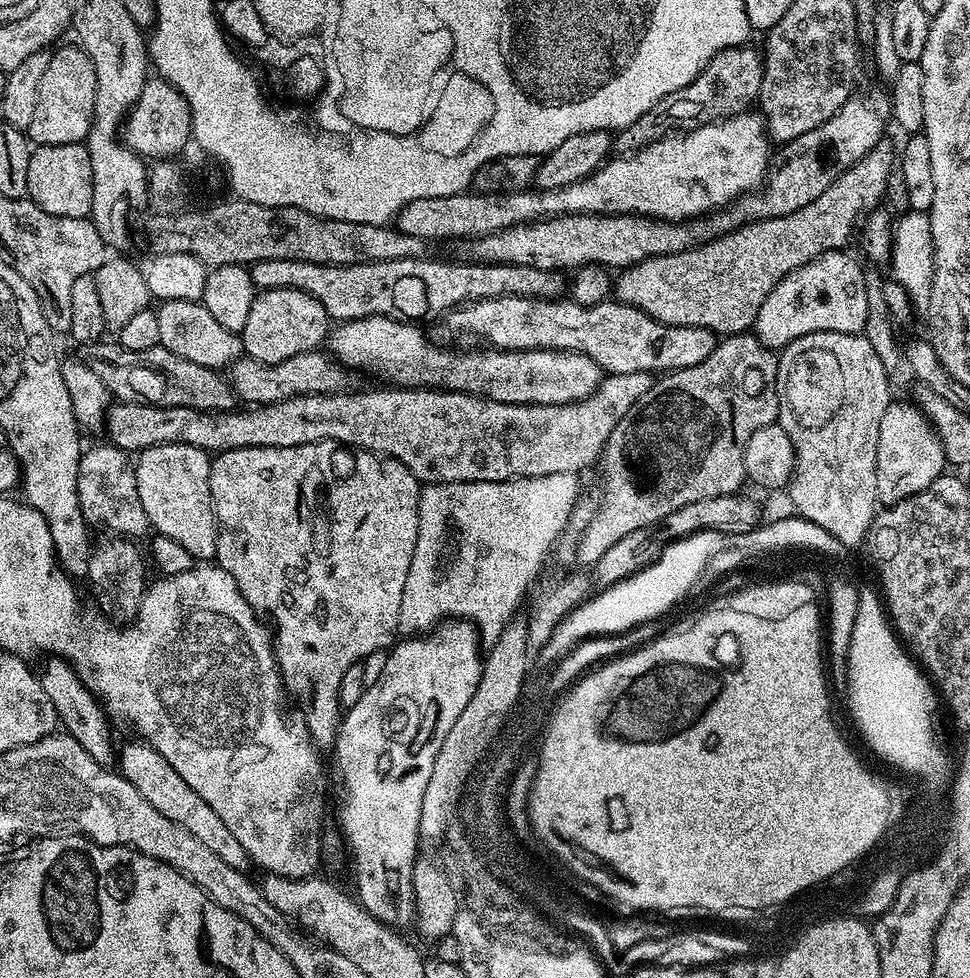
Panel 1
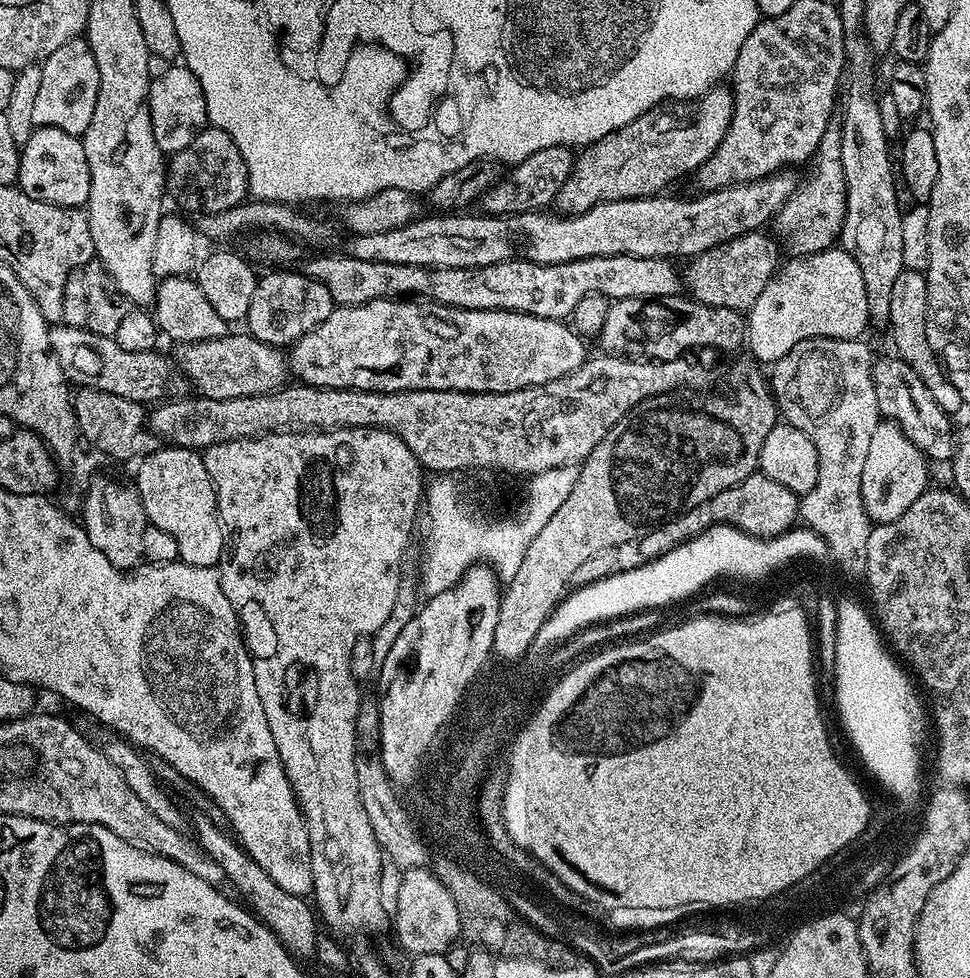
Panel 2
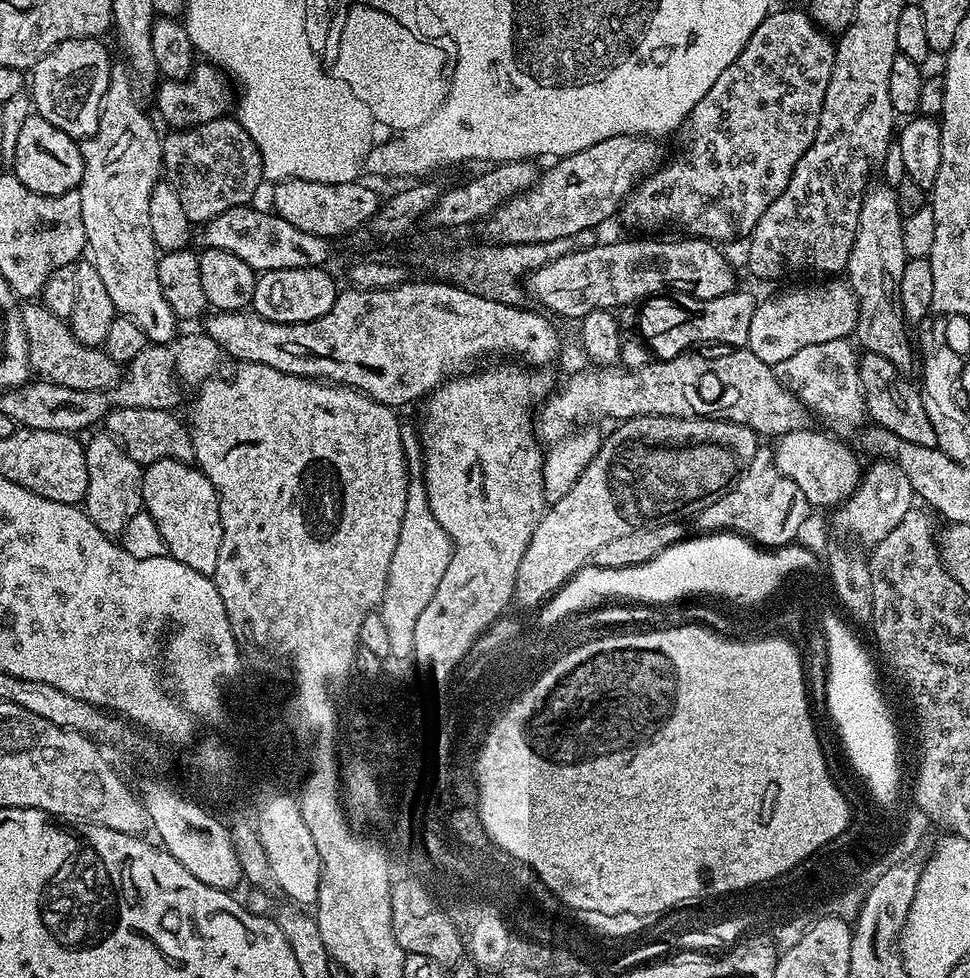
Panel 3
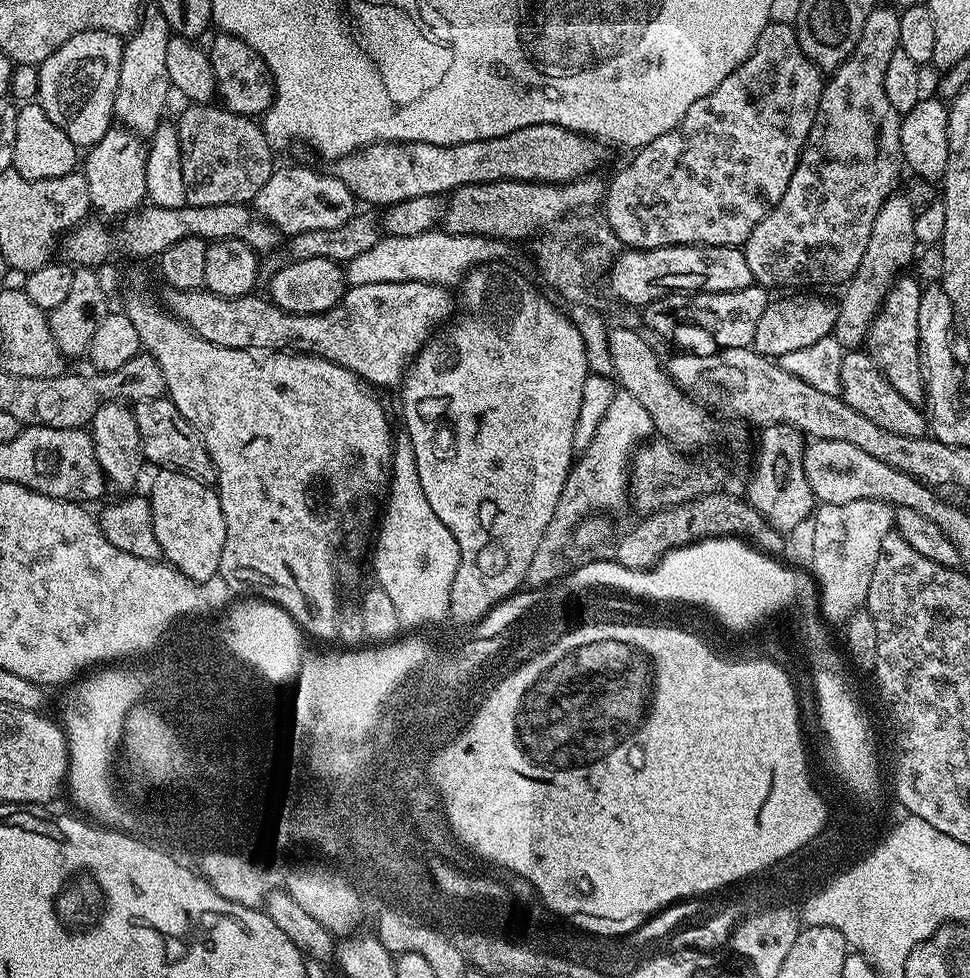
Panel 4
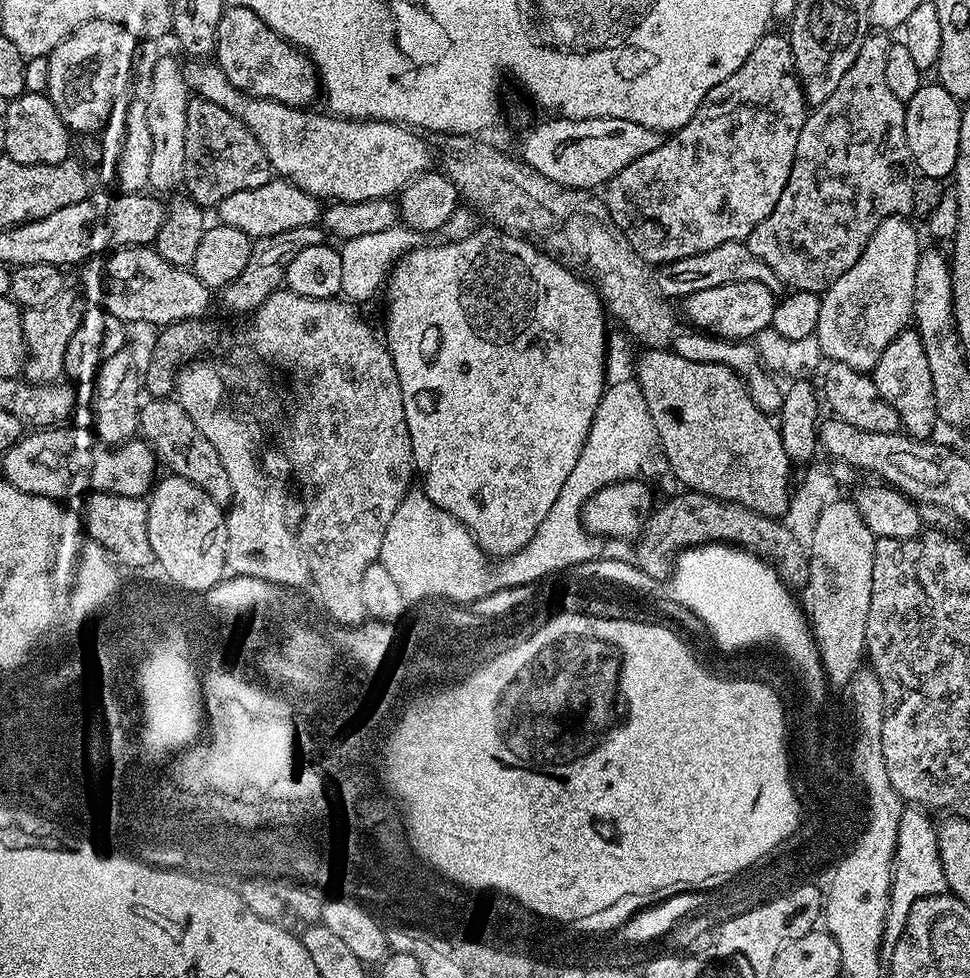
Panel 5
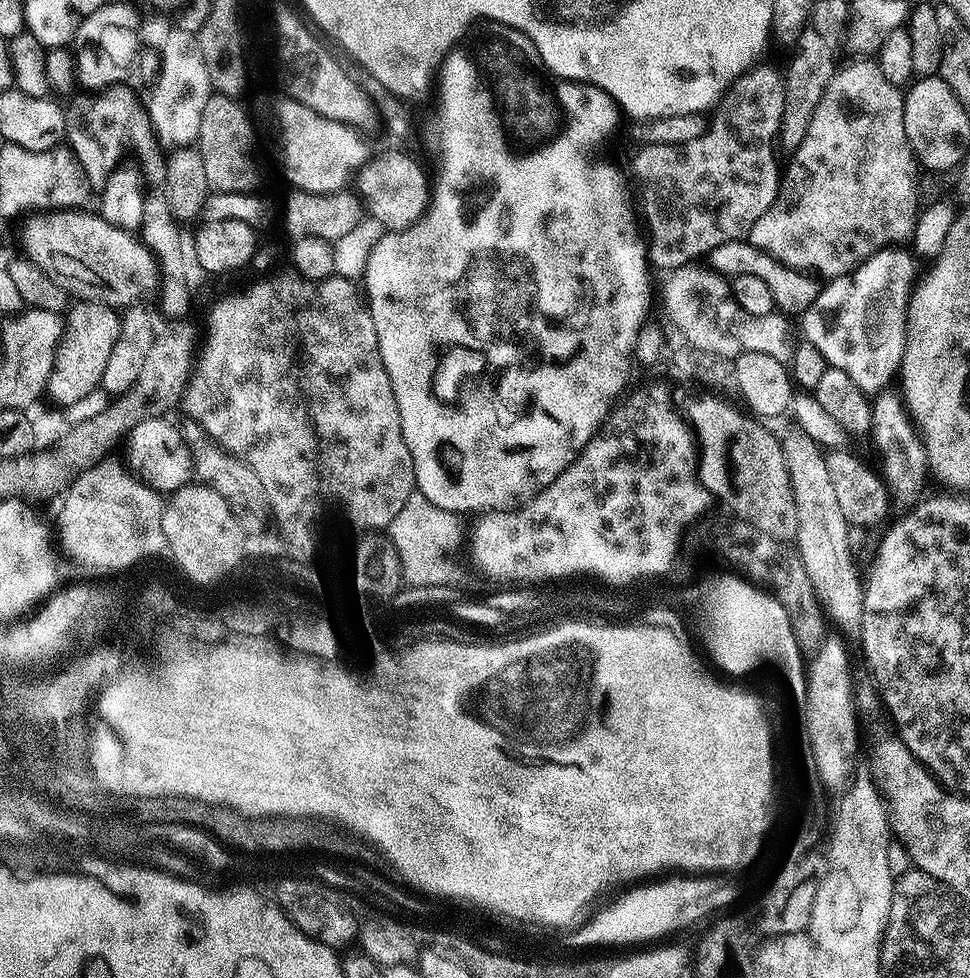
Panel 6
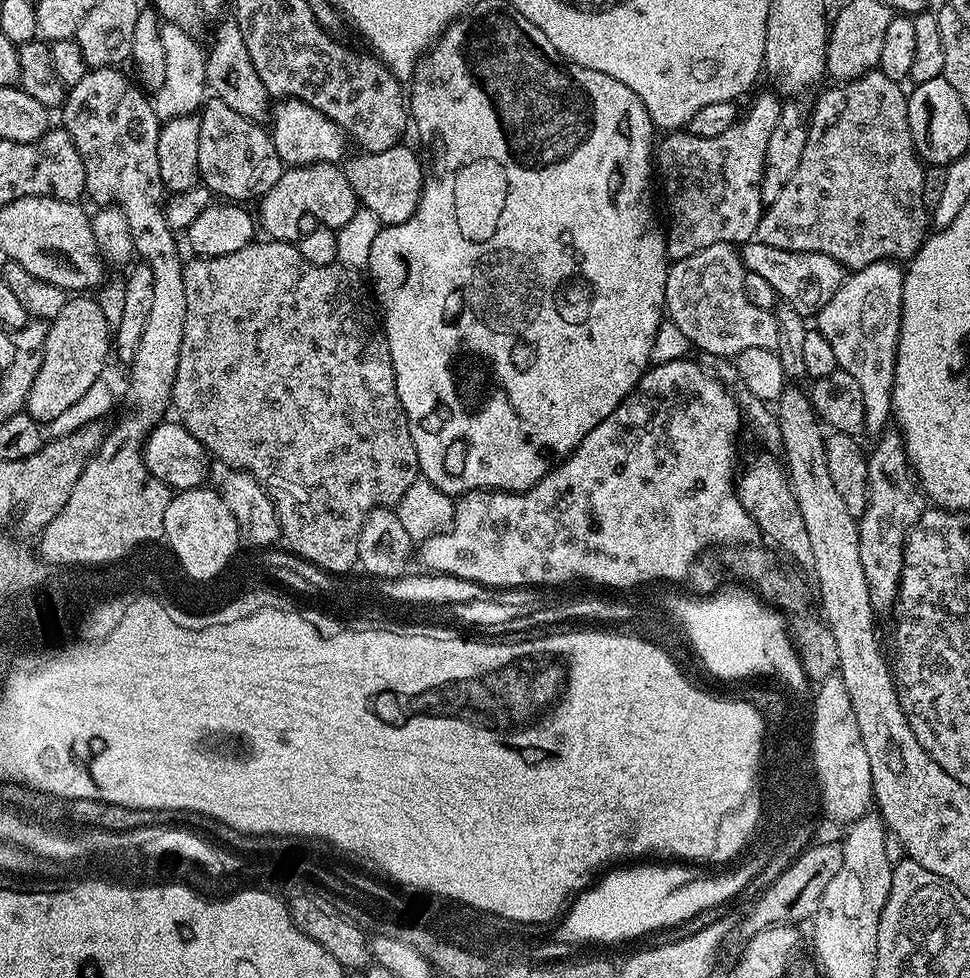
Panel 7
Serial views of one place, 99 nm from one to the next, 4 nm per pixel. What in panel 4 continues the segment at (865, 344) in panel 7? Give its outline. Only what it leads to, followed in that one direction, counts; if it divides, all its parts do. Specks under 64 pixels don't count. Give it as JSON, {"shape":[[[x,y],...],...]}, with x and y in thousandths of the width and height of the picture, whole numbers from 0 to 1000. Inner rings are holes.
{"shape":[[[922,198],[905,215],[905,223],[901,223],[901,231],[897,235],[897,247],[893,252],[893,260],[889,264],[887,274],[869,296],[870,304],[864,308],[864,321],[860,343],[871,357],[882,358],[894,349],[895,335],[906,319],[915,296],[924,289],[932,274],[941,269],[946,258],[946,246],[942,239],[942,227],[945,214],[929,198]]]}

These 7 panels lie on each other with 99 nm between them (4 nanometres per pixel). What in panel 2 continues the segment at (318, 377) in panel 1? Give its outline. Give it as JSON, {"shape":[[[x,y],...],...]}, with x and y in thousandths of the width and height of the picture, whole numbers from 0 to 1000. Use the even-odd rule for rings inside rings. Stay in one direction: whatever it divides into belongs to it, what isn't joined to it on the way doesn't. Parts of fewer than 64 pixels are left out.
{"shape":[[[240,338],[229,346],[216,346],[203,352],[181,352],[179,372],[202,392],[201,400],[212,407],[249,407],[272,405],[294,396],[299,384],[299,372],[286,355],[271,352],[266,346]]]}

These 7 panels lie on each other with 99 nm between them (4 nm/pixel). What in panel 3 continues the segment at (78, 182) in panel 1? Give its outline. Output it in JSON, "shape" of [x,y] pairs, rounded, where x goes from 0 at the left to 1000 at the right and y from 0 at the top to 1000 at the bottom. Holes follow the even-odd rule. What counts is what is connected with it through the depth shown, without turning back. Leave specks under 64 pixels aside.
{"shape":[[[30,117],[27,125],[23,125],[23,133],[19,133],[19,149],[14,153],[10,172],[19,186],[35,194],[35,198],[59,200],[81,193],[87,177],[87,157],[79,143],[60,133],[56,125],[47,125],[47,121]]]}

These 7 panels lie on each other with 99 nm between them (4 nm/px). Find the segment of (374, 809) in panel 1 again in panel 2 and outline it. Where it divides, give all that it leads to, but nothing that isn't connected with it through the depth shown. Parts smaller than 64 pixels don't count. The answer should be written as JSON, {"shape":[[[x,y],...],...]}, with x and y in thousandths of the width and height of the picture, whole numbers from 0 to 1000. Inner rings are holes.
{"shape":[[[506,580],[482,582],[463,605],[442,609],[432,619],[419,640],[414,640],[410,652],[406,652],[402,669],[391,676],[392,771],[397,791],[405,803],[421,802],[428,796],[429,788],[433,785],[433,776],[440,771],[449,752],[459,747],[460,741],[467,735],[466,727],[473,722],[478,707],[486,701],[487,694],[494,689],[495,682],[502,677],[503,671],[505,675],[508,670],[509,640],[513,640],[516,608],[516,594]]]}

